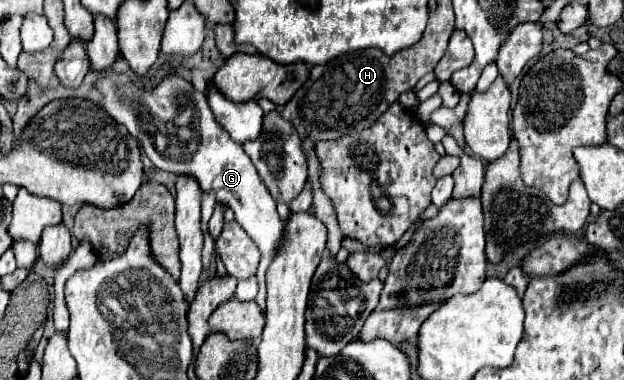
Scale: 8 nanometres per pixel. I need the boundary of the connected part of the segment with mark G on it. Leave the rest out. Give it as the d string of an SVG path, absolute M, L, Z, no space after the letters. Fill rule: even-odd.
M106 71L104 77L94 81L94 87L102 93L100 105L106 109L106 113L110 113L114 121L124 125L130 135L138 139L144 153L158 169L176 175L194 175L204 193L212 191L220 203L226 203L236 213L236 221L244 227L262 253L262 261L256 272L259 291L255 301L265 315L267 290L264 275L278 249L278 239L282 237L284 225L278 217L276 201L270 197L266 185L262 185L254 163L244 153L242 145L232 141L230 135L216 123L206 95L190 81L174 73L166 75L152 91L136 87L130 77L114 71Z

